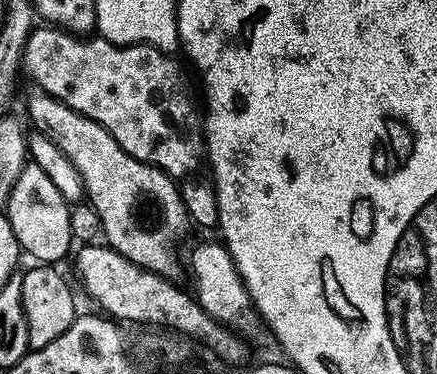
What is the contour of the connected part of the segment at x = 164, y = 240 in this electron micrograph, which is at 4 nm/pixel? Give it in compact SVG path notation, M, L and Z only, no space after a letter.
M33 85L25 96L28 105L27 121L44 134L78 168L84 181L87 201L92 201L100 226L104 229L107 245L118 251L126 260L144 270L160 274L166 279L179 279L180 254L176 245L190 227L188 210L180 195L180 186L157 166L138 160L114 140L112 133L102 124L82 116L74 108L62 104L47 94L41 86Z

